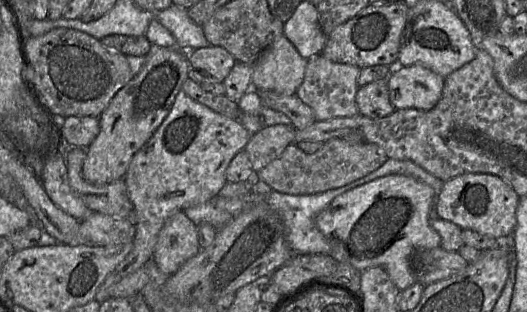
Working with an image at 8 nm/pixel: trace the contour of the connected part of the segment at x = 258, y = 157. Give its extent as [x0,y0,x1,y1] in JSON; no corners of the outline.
[244,124,295,172]

